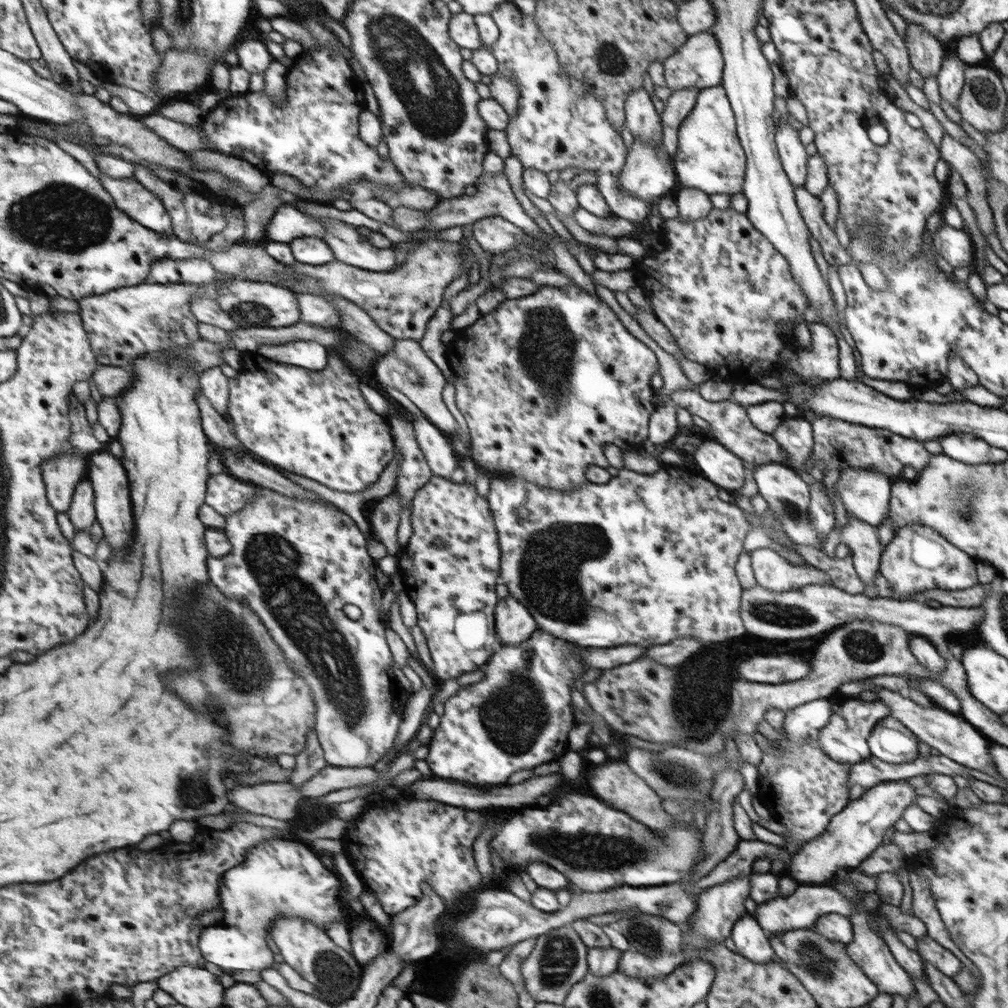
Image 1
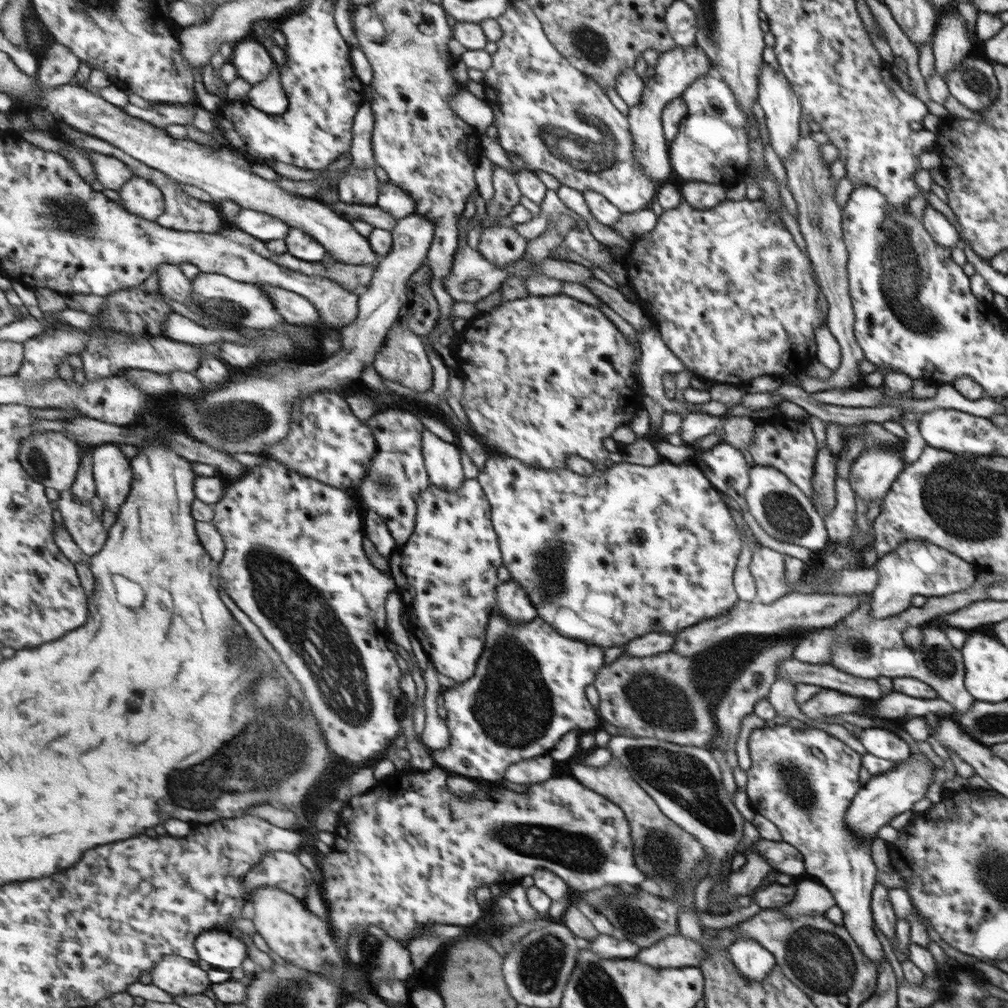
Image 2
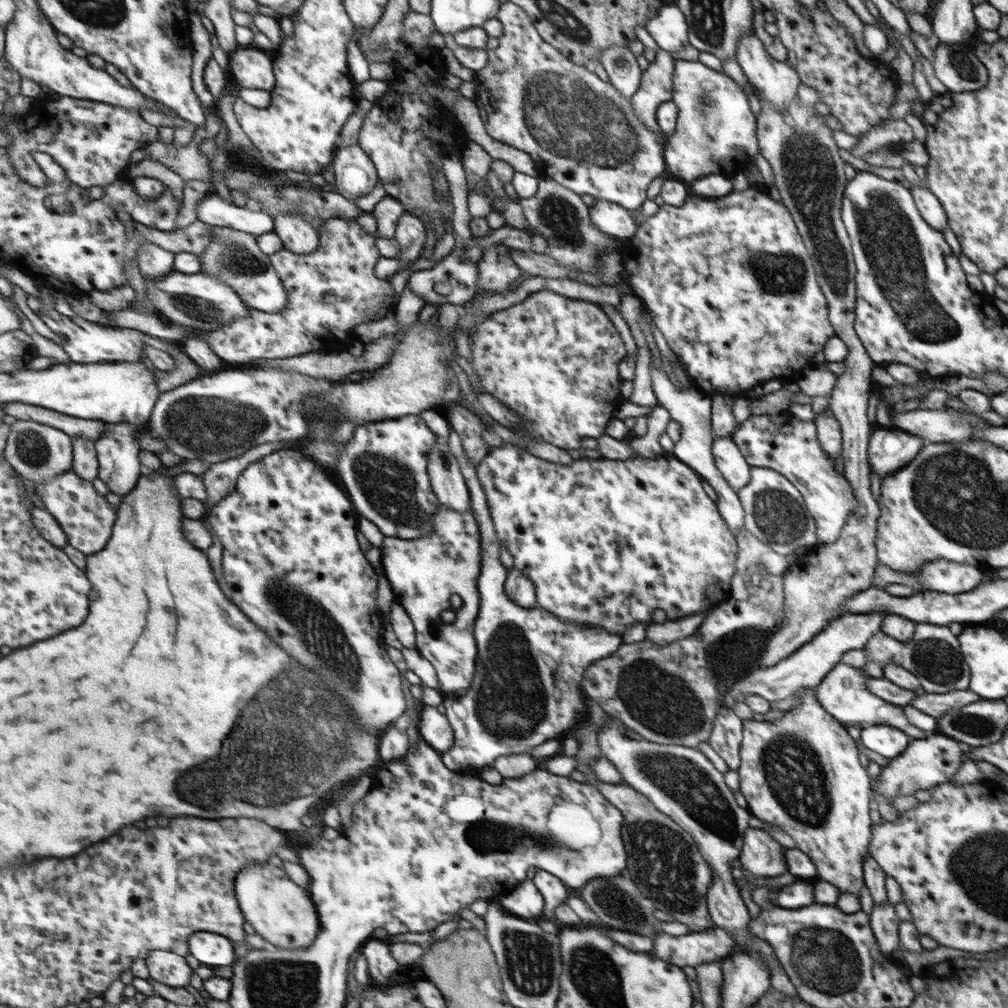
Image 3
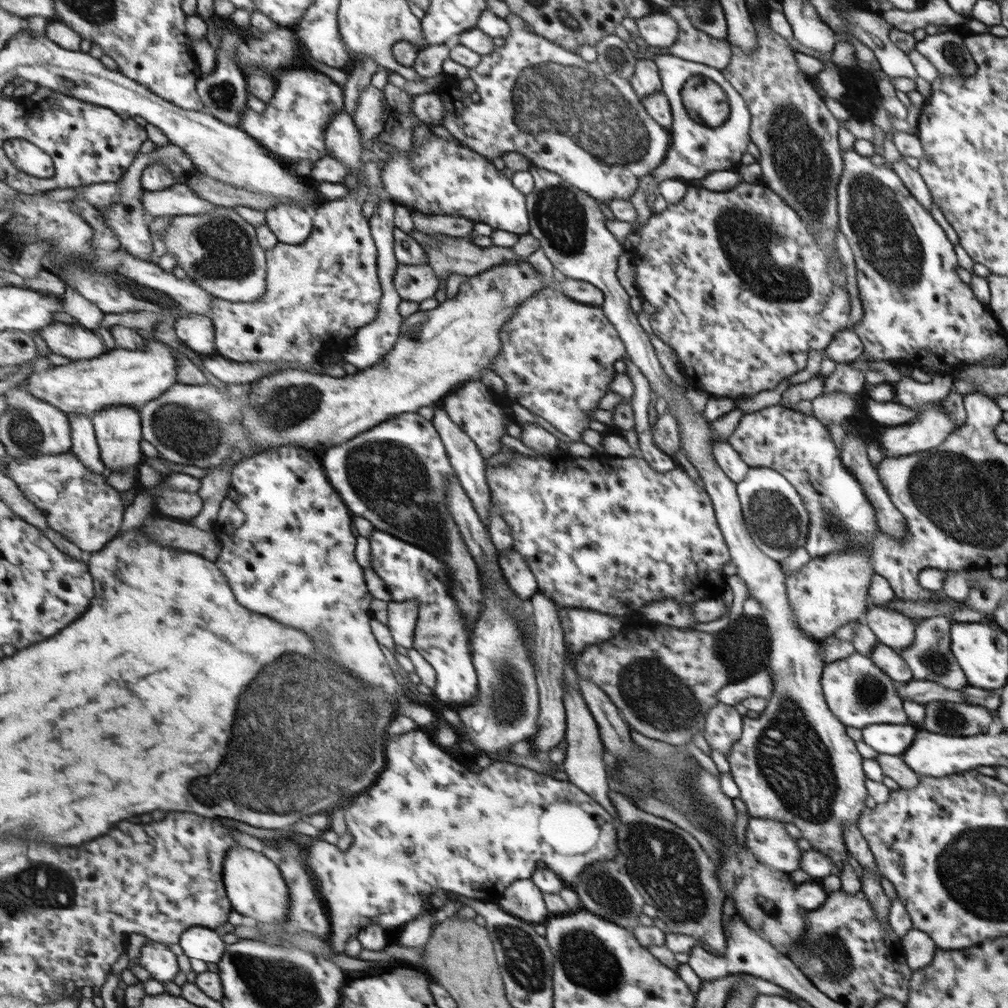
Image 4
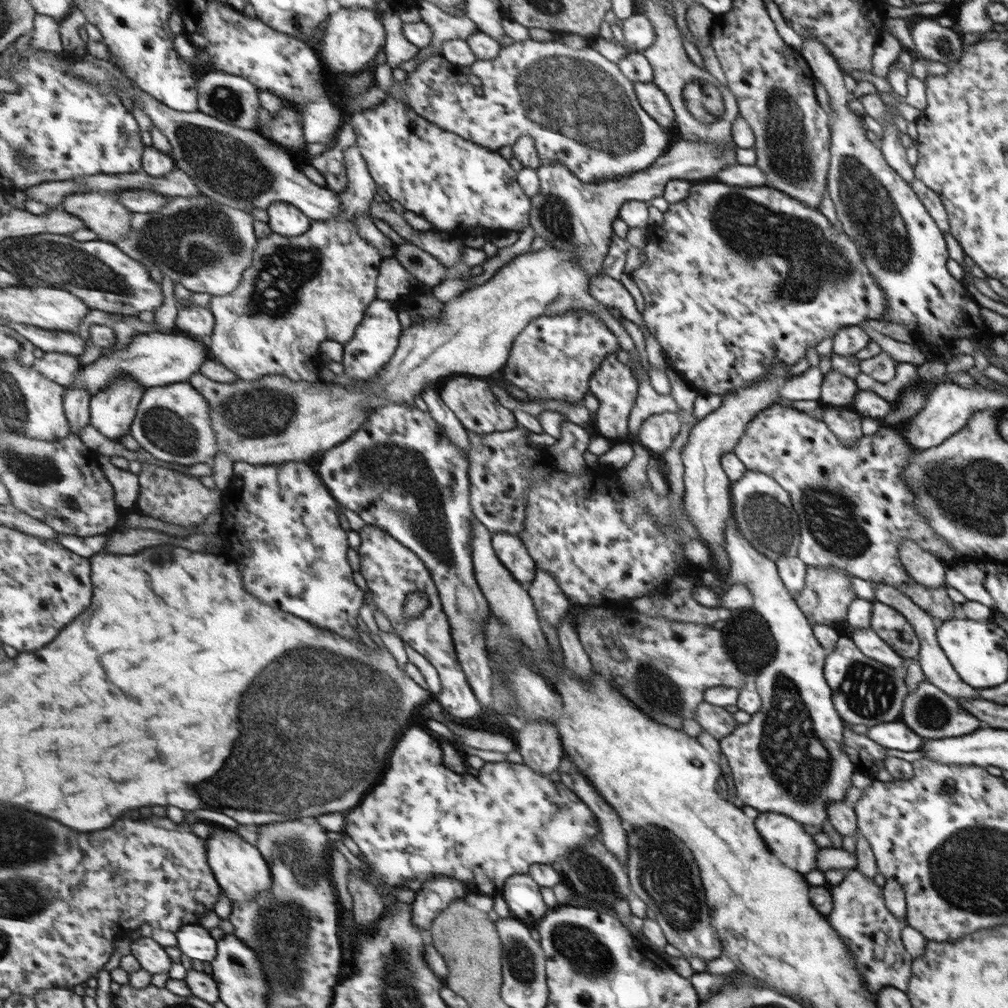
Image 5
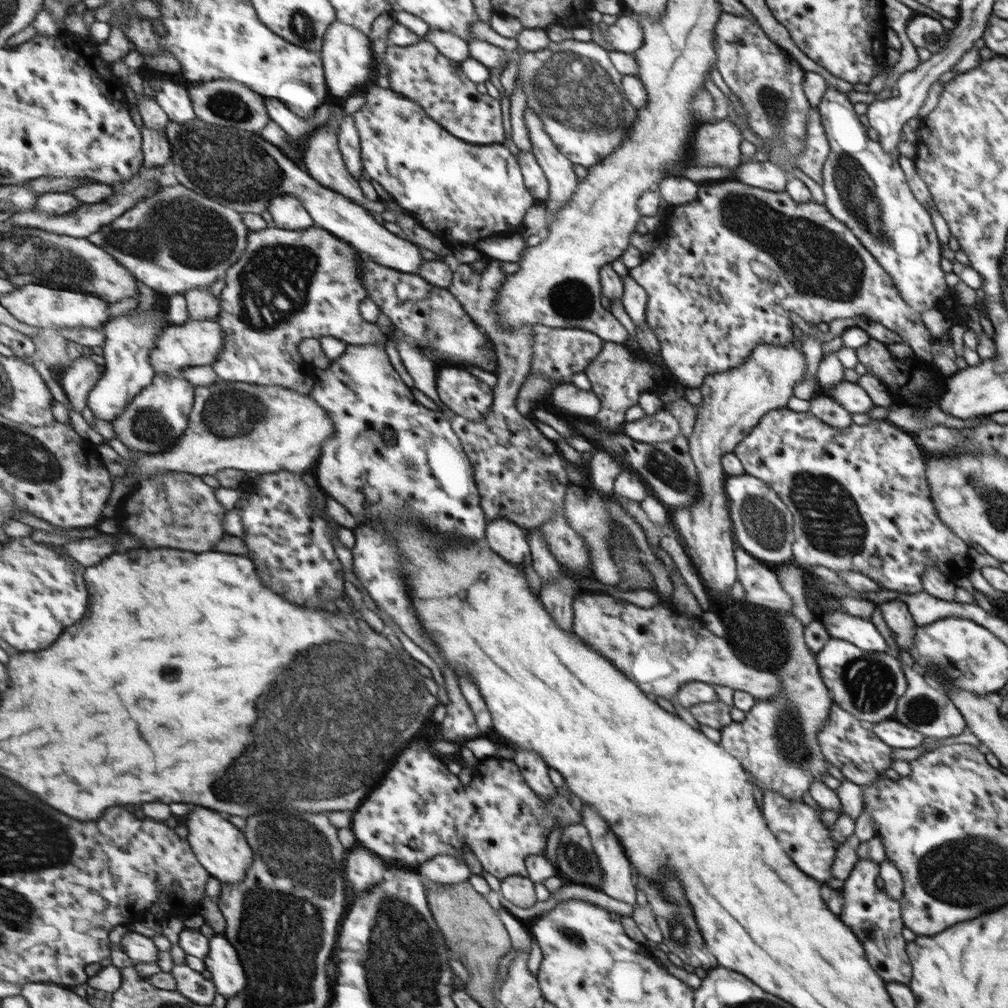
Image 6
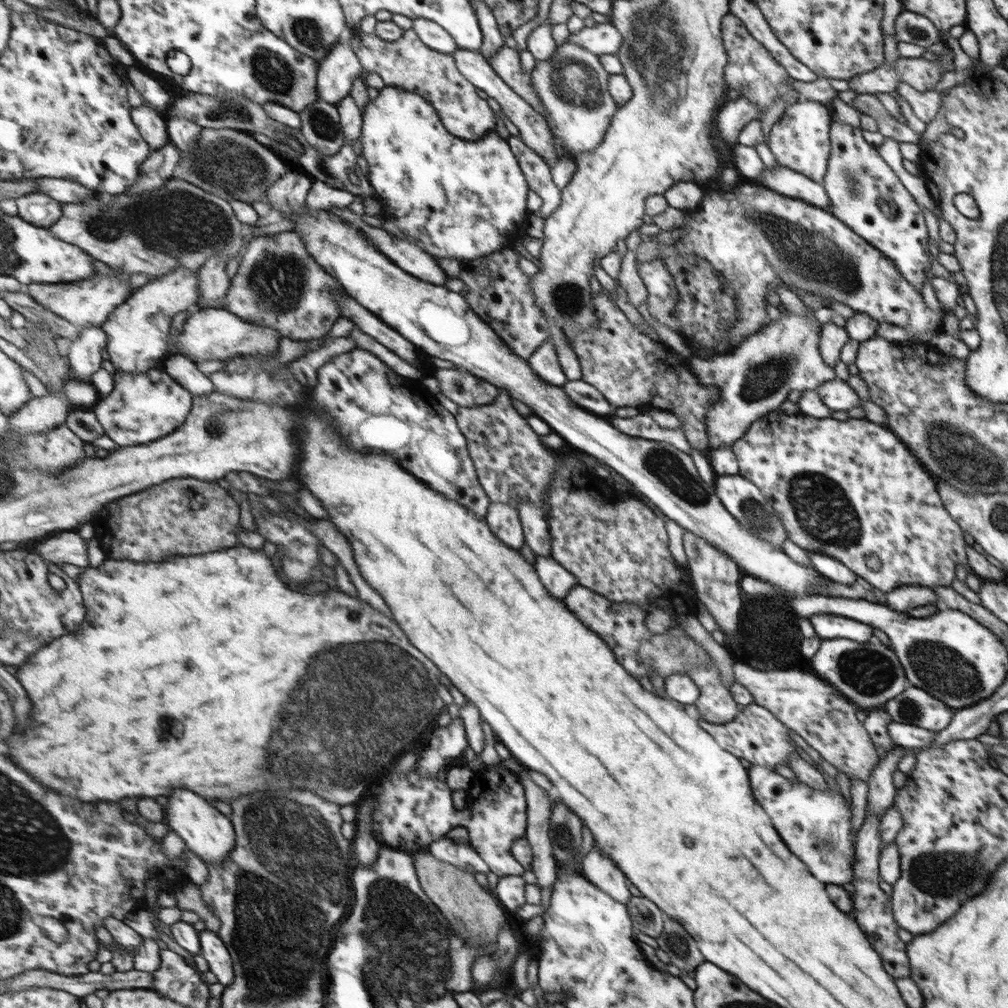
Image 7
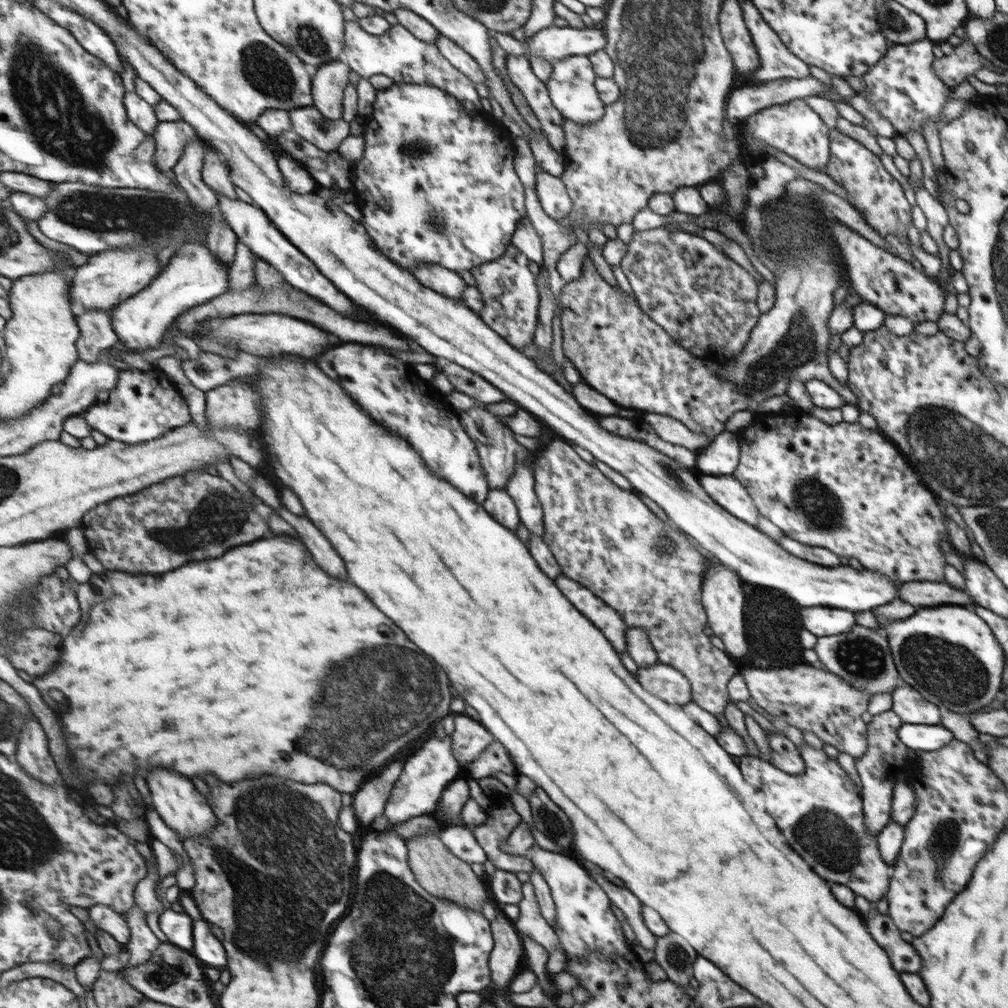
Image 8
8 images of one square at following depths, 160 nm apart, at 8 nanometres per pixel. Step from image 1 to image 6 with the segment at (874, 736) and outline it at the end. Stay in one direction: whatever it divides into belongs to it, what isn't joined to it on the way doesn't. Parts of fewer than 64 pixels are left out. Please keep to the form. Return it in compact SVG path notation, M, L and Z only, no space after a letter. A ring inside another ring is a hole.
M894 720L873 723L873 733L891 749L911 749L920 747L924 743L924 737L919 732Z

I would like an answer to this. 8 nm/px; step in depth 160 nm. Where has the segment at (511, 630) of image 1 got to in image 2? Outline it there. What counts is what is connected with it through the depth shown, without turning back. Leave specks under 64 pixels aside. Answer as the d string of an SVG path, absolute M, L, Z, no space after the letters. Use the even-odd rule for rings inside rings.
M507 580L498 585L496 603L498 612L512 622L525 623L537 617L536 607L515 580Z

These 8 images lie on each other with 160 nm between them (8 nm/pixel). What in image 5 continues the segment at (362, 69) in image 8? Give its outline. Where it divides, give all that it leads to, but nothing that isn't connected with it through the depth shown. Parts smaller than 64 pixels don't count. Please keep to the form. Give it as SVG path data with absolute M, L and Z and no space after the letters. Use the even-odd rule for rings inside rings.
M532 39L524 40L523 42L513 41L508 46L500 47L499 54L495 59L478 60L472 66L472 70L482 82L483 95L481 96L477 95L477 90L469 82L463 67L449 62L441 53L431 55L420 61L414 71L407 72L407 77L403 81L394 84L394 92L398 95L406 95L409 104L419 116L423 116L427 120L432 121L433 124L438 124L449 132L457 133L459 136L493 151L497 151L501 146L511 146L519 136L526 134L533 141L541 165L545 166L552 162L562 164L575 178L585 183L593 183L594 180L599 180L599 178L614 178L614 176L618 178L618 176L627 175L628 172L643 171L644 168L651 166L658 157L663 155L669 145L667 143L667 135L662 127L640 107L635 88L633 88L633 82L623 75L617 64L608 61L588 45L584 49L571 49L553 40L547 42L539 42Z

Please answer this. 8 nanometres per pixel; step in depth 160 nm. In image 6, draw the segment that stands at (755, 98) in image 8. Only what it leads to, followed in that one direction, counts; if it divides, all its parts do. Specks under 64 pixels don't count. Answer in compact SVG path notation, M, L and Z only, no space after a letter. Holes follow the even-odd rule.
M727 119L715 123L702 123L697 127L695 143L692 144L692 166L738 166L741 144L739 129Z

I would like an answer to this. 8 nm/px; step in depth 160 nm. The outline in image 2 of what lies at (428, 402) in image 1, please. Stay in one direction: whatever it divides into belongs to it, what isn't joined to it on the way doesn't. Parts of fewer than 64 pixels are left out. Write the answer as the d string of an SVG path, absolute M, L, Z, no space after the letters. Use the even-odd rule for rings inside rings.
M402 324L393 325L388 332L385 348L381 348L377 353L373 366L383 378L399 382L417 392L427 392L433 386L433 366L429 362L427 350L423 349L423 340L419 340L418 337L410 328Z

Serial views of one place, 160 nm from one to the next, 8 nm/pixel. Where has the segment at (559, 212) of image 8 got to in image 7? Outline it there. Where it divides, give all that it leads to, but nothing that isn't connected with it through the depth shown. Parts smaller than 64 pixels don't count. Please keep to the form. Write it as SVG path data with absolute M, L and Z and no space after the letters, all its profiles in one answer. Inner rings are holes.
M509 135L507 140L517 160L520 161L529 188L542 200L540 208L535 213L541 217L549 216L560 203L560 190L551 181L550 167L538 154L527 148L520 137Z

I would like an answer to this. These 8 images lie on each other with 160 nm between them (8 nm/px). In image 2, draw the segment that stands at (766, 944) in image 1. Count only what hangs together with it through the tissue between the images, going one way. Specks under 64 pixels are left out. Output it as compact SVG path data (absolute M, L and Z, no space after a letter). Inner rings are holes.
M741 935L727 948L737 970L747 980L761 982L765 975L775 967L774 956L756 940Z

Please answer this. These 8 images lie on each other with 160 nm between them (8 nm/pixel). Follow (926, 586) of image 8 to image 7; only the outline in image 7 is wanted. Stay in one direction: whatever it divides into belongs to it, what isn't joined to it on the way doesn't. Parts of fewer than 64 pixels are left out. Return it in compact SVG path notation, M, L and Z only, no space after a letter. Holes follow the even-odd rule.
M903 585L893 589L893 592L887 592L886 604L889 608L897 612L909 612L915 606L923 604L938 604L938 598L930 587Z

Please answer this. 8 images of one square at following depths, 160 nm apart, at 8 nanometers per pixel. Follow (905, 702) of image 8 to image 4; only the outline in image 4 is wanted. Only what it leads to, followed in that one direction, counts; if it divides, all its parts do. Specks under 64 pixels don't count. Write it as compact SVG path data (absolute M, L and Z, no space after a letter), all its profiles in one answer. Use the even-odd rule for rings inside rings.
M933 702L923 705L925 717L915 725L921 731L941 732L943 736L975 736L985 734L991 724L991 712L981 706Z

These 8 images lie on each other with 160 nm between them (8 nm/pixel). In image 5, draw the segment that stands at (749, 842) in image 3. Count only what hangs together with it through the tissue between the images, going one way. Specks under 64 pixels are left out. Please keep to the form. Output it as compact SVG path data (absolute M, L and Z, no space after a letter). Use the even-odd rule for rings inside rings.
M761 812L755 820L757 828L761 828L761 836L765 836L765 844L777 852L781 864L789 864L789 868L797 868L797 872L817 868L817 853L821 848L815 845L813 836L803 831L799 821L776 812Z

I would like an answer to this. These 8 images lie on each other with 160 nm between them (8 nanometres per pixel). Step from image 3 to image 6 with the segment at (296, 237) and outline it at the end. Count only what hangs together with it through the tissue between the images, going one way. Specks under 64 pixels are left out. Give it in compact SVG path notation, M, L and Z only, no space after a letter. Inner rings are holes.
M281 194L268 203L268 212L275 226L285 230L306 230L313 227L313 217L305 205L293 194Z

